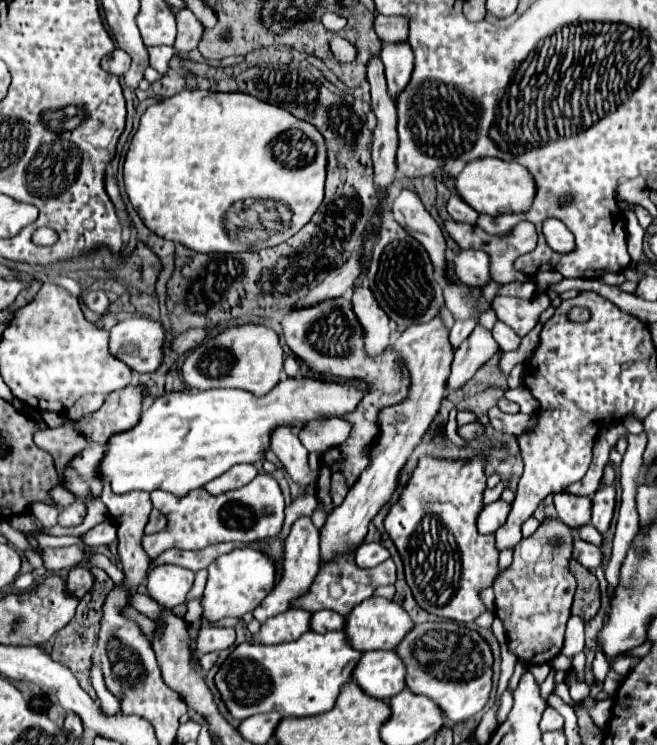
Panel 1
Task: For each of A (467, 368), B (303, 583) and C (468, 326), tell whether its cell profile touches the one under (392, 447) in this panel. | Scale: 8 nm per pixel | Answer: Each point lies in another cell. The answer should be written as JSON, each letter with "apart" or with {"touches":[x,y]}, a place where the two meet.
{"A":{"touches":[449,372]},"B":{"touches":[319,545]},"C":{"touches":[449,341]}}

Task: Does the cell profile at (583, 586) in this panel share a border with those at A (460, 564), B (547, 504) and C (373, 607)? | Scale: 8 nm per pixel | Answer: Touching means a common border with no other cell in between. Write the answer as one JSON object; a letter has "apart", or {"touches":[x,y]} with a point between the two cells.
{"A":"apart","B":"apart","C":"apart"}

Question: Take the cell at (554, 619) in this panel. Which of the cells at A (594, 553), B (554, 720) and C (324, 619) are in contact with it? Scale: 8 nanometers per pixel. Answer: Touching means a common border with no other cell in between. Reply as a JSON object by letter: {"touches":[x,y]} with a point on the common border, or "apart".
{"A":{"touches":[571,547]},"B":"apart","C":"apart"}

